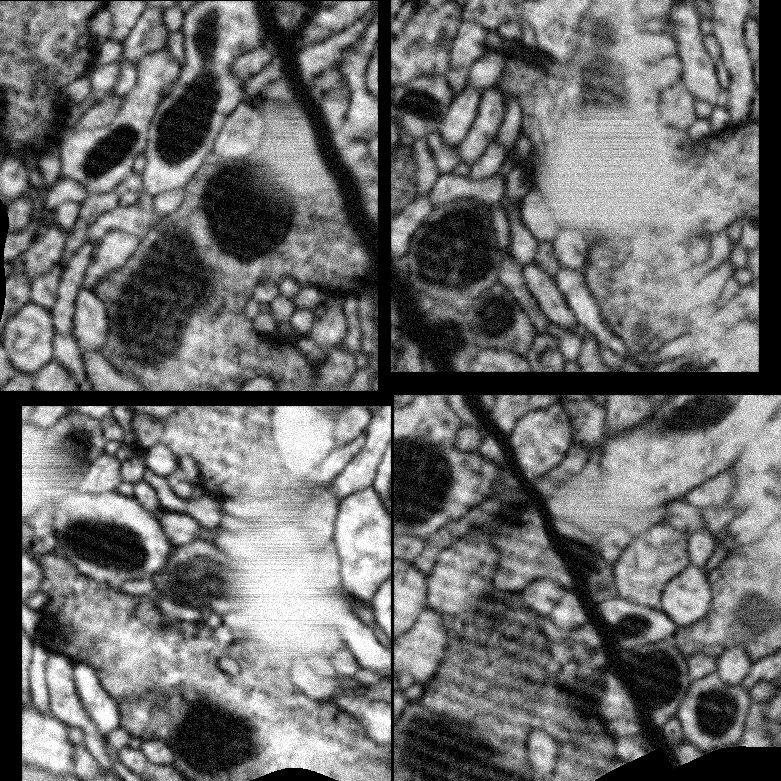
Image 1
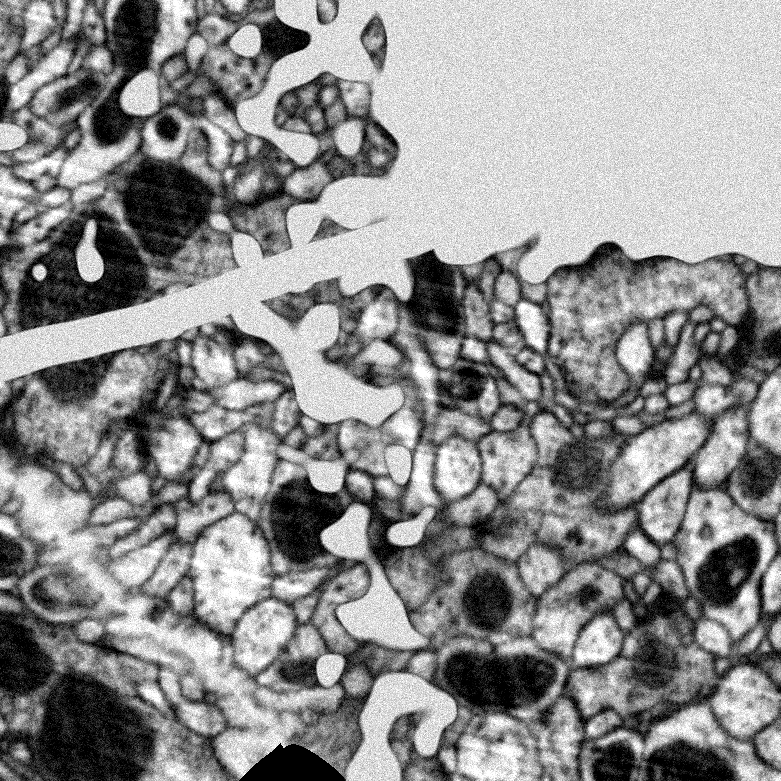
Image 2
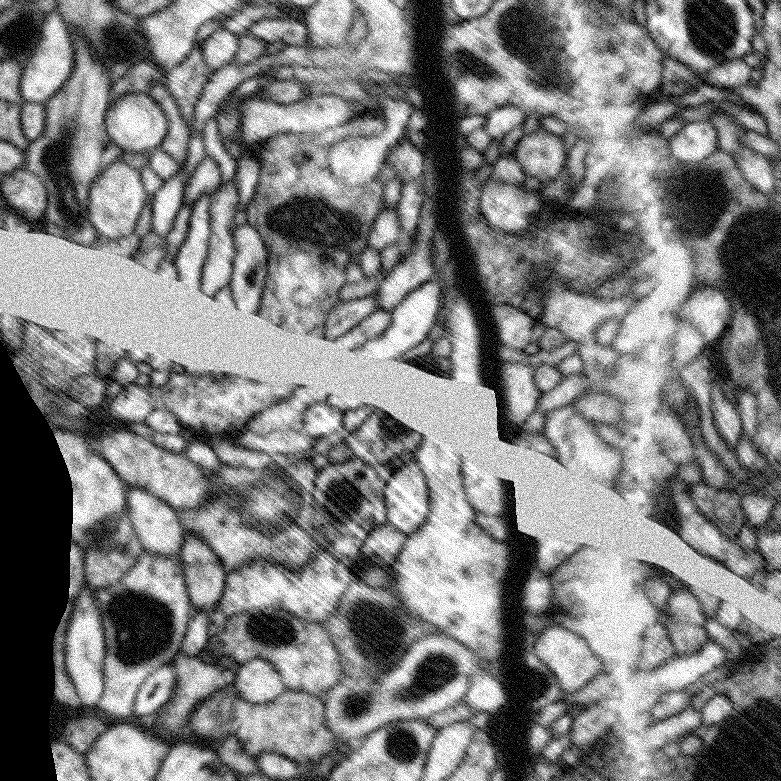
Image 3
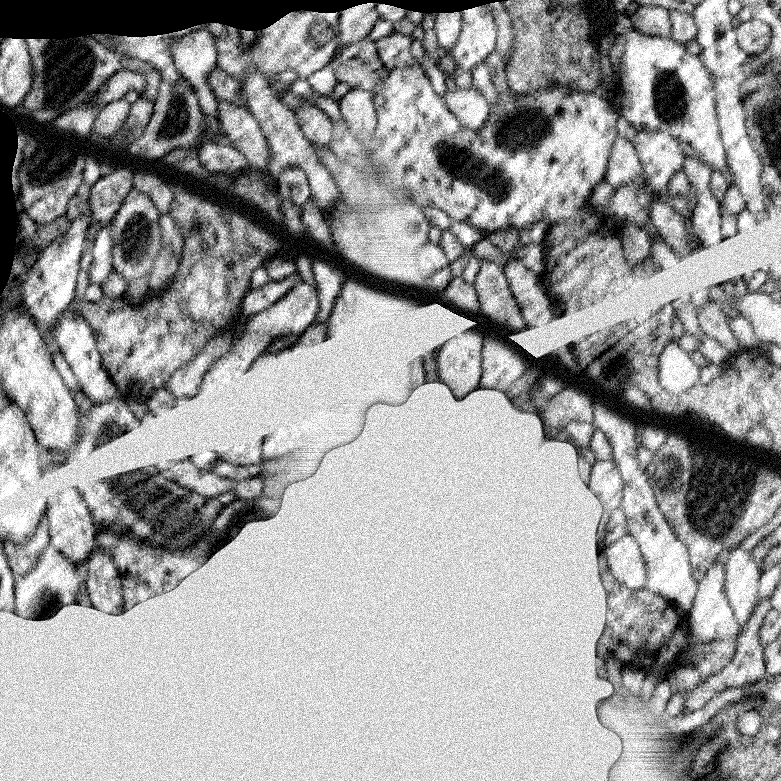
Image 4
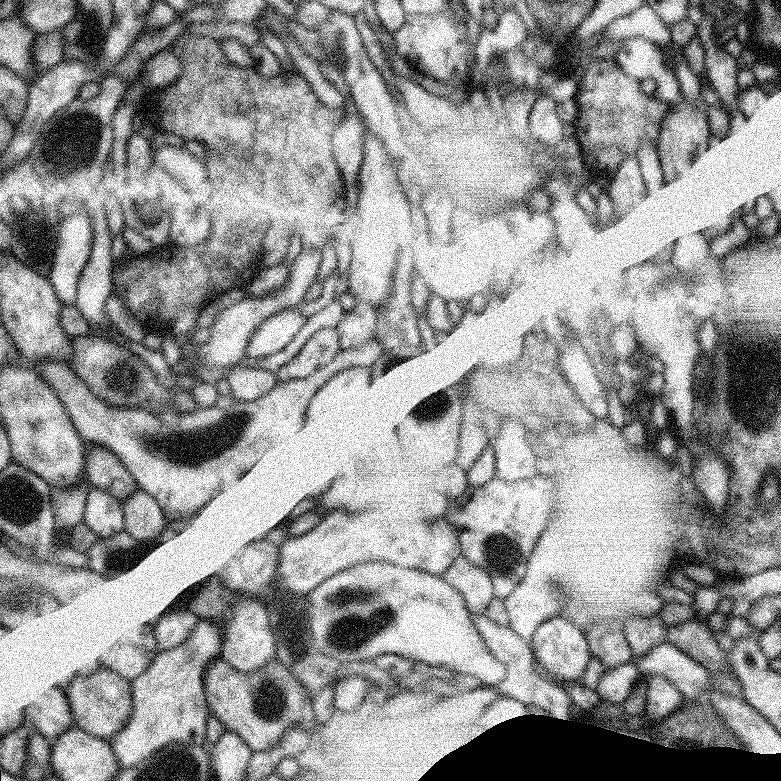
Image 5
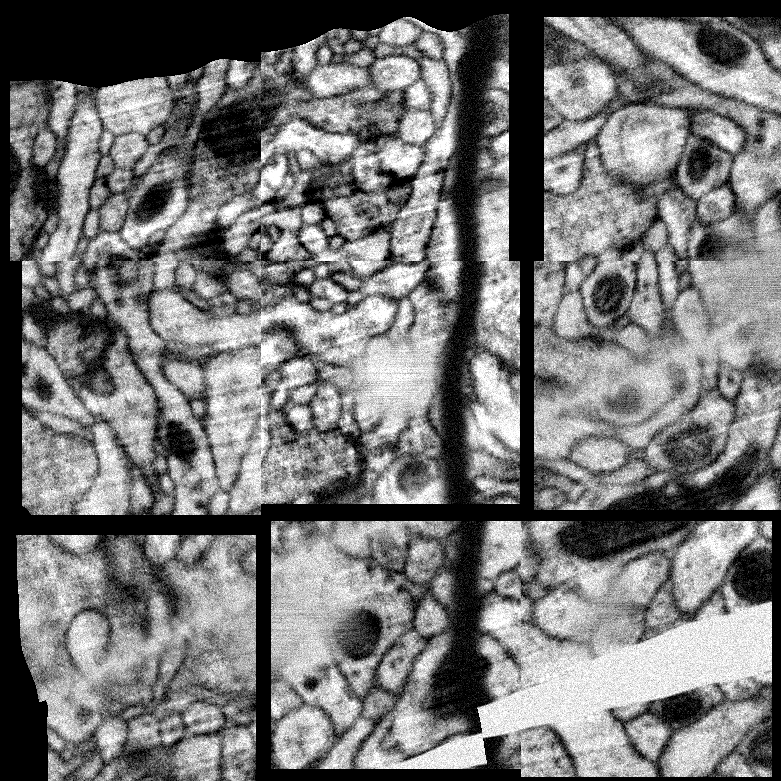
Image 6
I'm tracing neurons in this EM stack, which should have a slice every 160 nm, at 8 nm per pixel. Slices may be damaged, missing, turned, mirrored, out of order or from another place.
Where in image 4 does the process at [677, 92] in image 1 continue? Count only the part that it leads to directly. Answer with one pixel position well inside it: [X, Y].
[136, 238]

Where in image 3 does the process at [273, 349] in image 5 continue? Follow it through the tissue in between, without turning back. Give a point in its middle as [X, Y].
[413, 320]

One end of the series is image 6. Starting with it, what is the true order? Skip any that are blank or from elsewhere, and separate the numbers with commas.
6, 5, 4, 3, 2, 1

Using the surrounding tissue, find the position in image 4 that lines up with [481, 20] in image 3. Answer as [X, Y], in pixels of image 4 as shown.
[479, 109]

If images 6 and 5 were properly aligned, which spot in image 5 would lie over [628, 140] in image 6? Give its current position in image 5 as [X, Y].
[156, 29]

